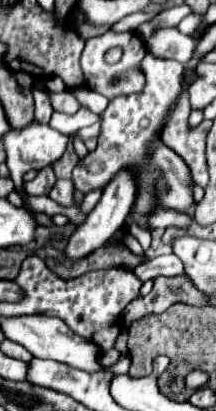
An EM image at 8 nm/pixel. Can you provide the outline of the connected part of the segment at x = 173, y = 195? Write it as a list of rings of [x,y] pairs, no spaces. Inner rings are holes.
[[[152,54],[144,56],[142,62],[146,86],[138,94],[130,96],[116,96],[110,100],[108,108],[100,114],[100,136],[98,148],[90,152],[72,172],[74,188],[88,194],[96,188],[108,186],[108,182],[124,170],[124,166],[132,166],[138,172],[138,186],[140,194],[136,198],[132,220],[142,230],[152,230],[148,226],[148,218],[156,208],[168,210],[186,210],[194,206],[192,196],[192,174],[186,162],[164,142],[160,142],[160,134],[156,134],[156,126],[160,126],[160,118],[168,114],[168,106],[172,106],[172,98],[178,98],[182,89],[184,66],[176,60],[156,58]]]

